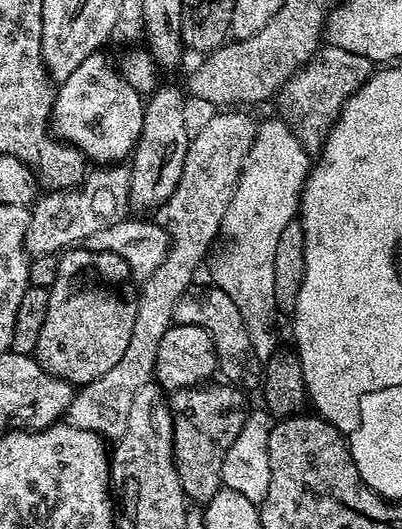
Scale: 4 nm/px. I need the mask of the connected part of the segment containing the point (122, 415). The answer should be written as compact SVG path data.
M243 110L216 112L219 113L200 126L199 133L190 137L180 181L161 209L171 244L161 266L157 266L138 289L136 321L133 322L128 347L108 373L76 391L65 414L66 421L74 428L89 430L107 440L118 440L123 436L135 393L154 377L157 349L165 330L174 324L176 304L192 287L191 279L199 263L208 259L220 235L225 210L233 198L233 190L237 190L243 159L253 146L257 124Z

